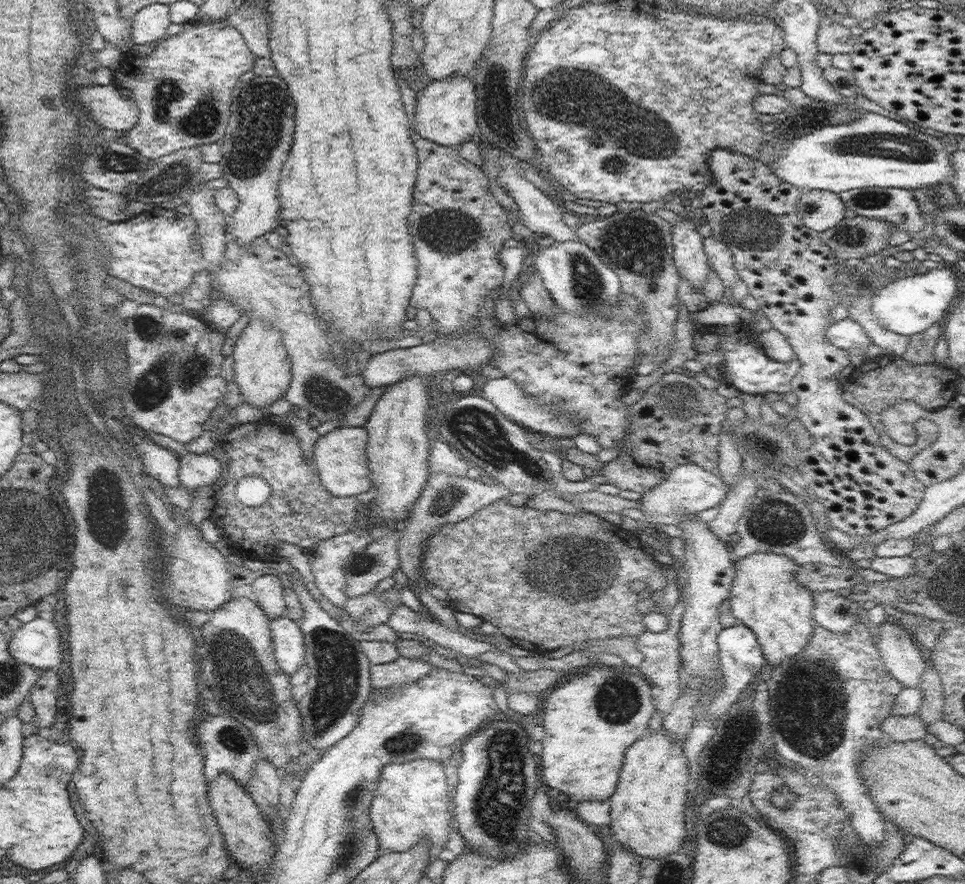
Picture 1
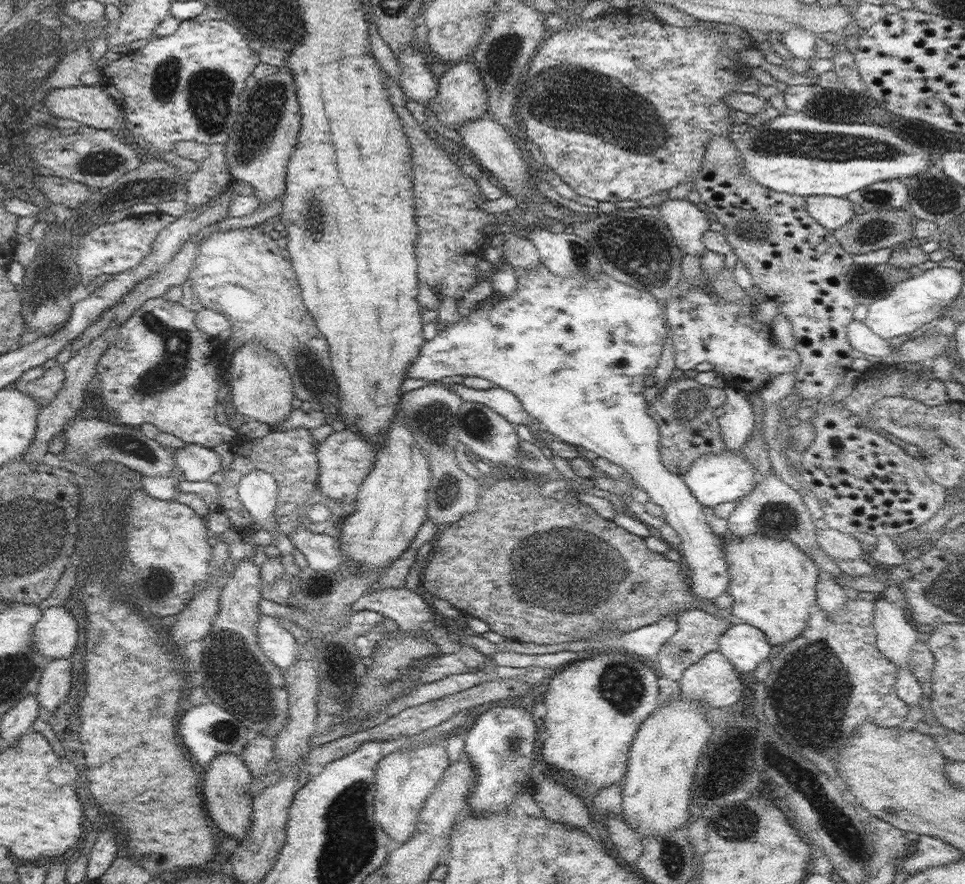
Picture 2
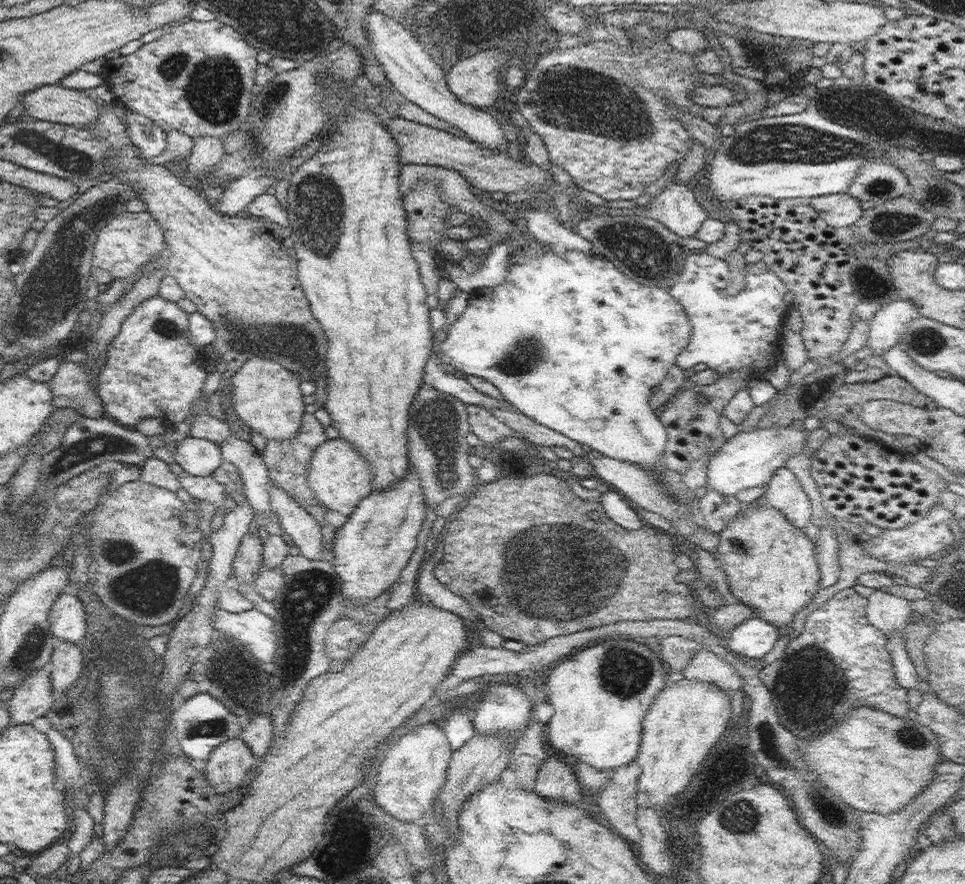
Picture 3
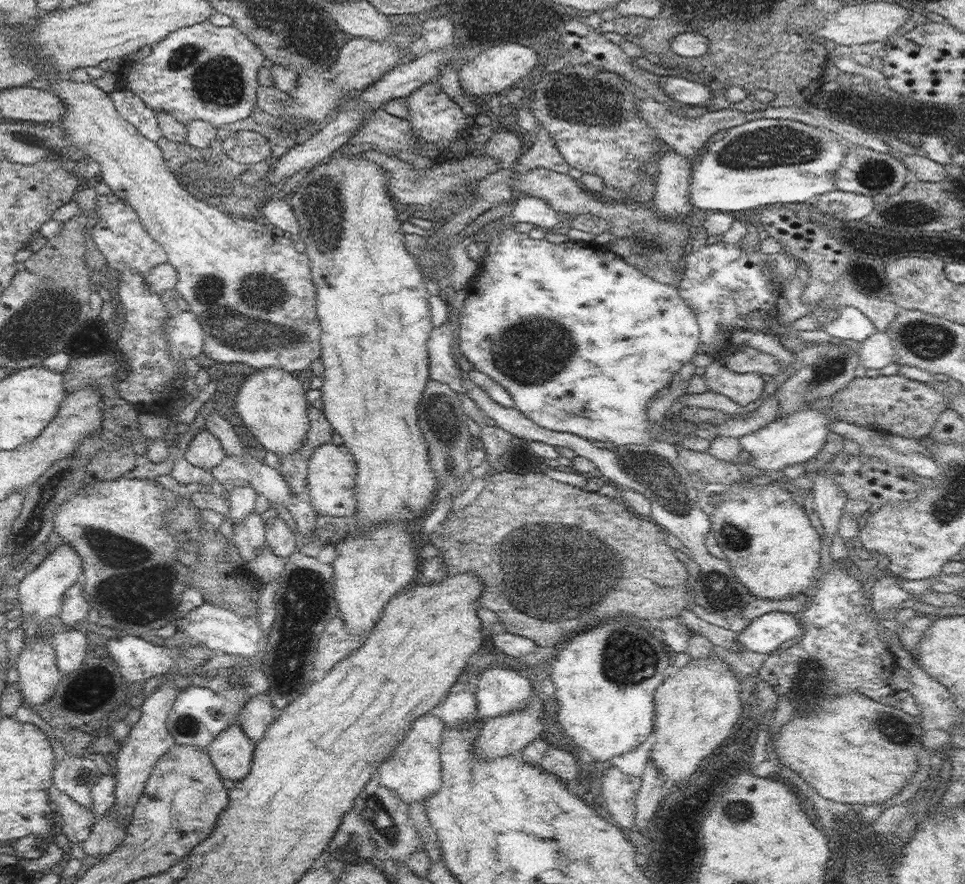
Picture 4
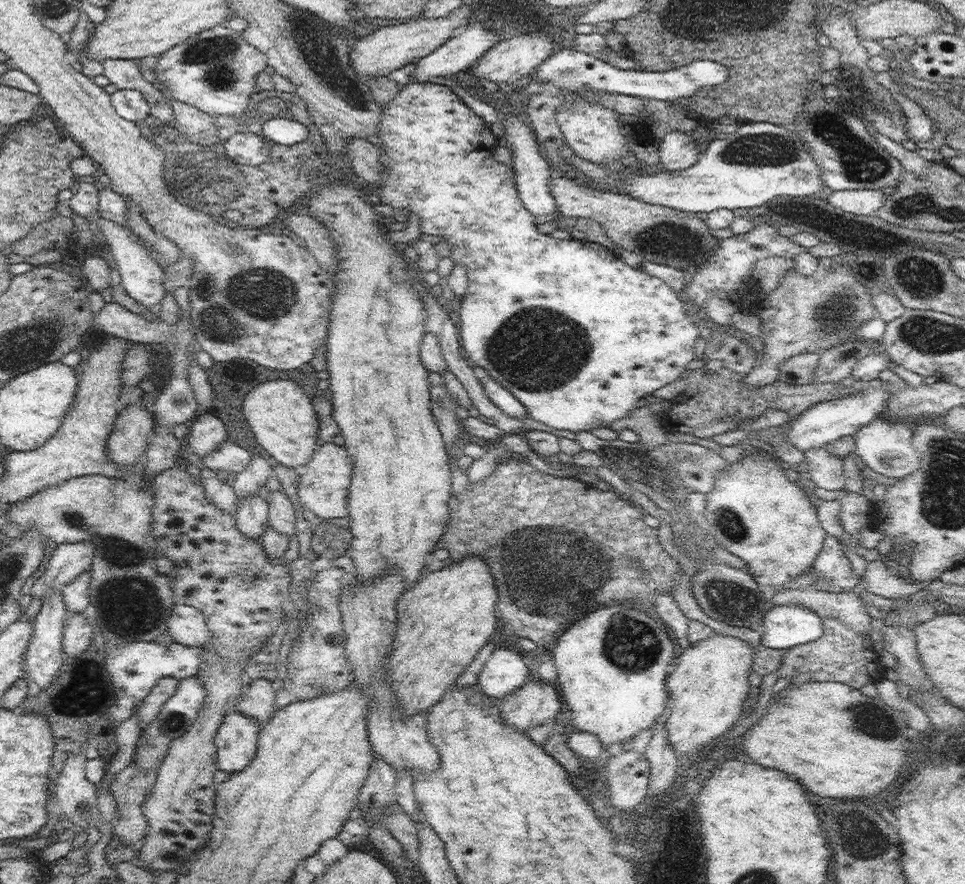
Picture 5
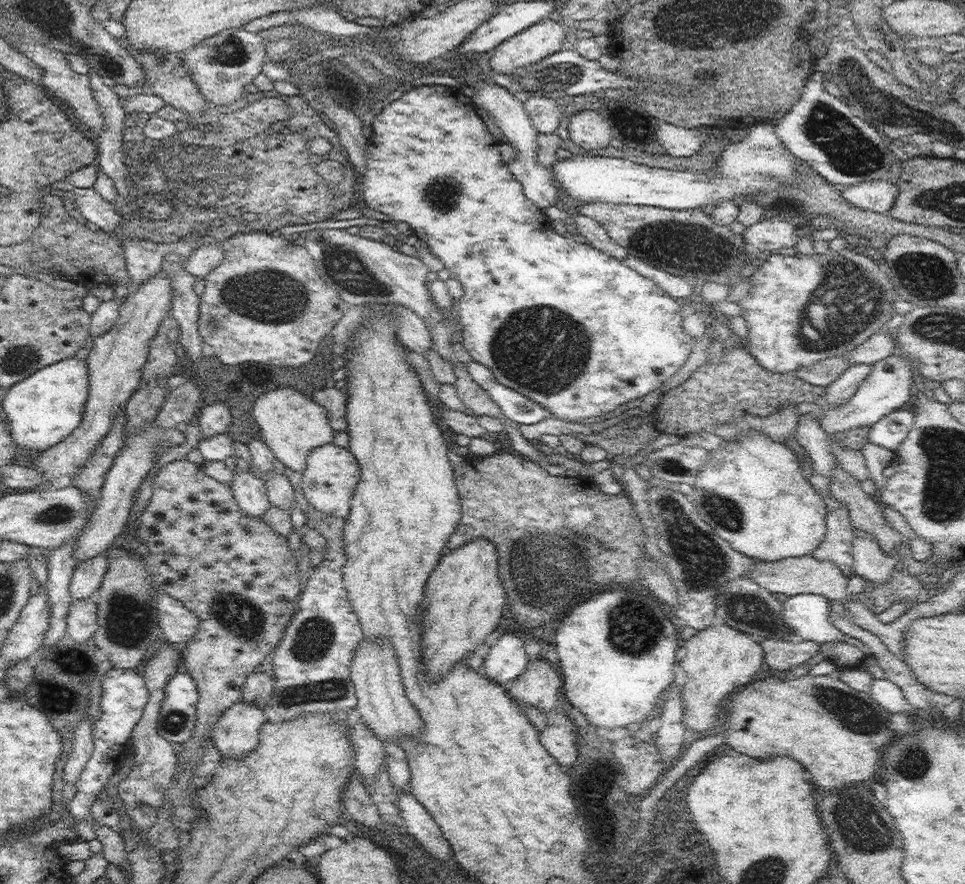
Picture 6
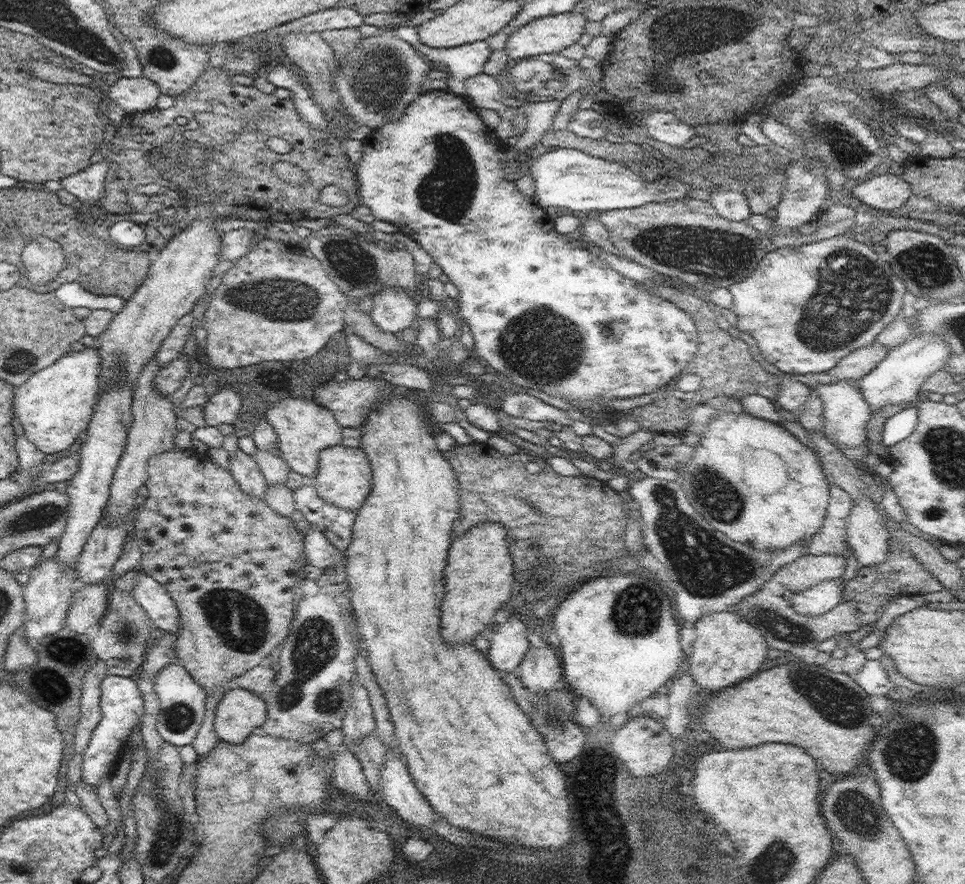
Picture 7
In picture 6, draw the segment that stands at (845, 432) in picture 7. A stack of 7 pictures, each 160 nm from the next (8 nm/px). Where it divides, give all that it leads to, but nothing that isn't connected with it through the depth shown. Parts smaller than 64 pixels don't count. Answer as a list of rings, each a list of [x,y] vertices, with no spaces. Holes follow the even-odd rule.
[[[864,363],[861,367],[851,366],[832,384],[825,386],[822,396],[828,402],[827,407],[842,406],[849,401],[859,387],[860,381],[866,377],[872,368],[872,363]]]

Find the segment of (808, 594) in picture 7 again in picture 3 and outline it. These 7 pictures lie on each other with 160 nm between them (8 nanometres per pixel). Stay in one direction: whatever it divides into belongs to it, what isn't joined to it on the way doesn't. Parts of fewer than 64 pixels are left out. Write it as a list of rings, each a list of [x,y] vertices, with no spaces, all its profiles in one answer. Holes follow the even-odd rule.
[[[756,616],[744,620],[729,633],[730,637],[723,641],[724,644],[736,656],[750,659],[764,658],[779,639],[778,628]]]

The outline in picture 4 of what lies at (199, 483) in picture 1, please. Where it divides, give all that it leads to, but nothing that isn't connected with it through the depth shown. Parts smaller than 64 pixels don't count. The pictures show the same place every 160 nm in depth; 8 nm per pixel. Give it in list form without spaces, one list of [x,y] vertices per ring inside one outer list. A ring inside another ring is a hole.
[[[206,429],[200,430],[189,442],[189,446],[184,459],[190,464],[206,470],[218,466],[227,455],[220,440]]]

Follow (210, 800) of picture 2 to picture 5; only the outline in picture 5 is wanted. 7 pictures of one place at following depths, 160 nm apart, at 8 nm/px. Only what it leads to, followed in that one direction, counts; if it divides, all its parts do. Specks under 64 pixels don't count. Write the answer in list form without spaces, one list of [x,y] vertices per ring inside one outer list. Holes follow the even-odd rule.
[[[239,711],[225,713],[214,737],[217,767],[227,774],[244,770],[257,753],[258,734],[262,725]]]

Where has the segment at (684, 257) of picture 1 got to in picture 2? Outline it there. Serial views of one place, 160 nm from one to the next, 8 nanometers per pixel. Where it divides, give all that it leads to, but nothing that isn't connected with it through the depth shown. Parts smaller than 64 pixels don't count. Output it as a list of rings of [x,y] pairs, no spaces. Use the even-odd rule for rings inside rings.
[[[687,199],[664,202],[658,210],[684,256],[702,256],[706,250],[702,237],[709,228],[706,213]]]

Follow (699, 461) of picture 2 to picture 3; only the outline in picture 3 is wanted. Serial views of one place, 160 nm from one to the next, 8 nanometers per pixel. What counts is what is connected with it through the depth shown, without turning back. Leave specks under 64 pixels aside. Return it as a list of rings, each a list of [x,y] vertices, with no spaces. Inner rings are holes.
[[[799,423],[787,427],[740,430],[722,444],[717,454],[709,459],[707,466],[707,490],[717,490],[720,494],[734,495],[746,488],[764,486],[772,478],[776,469],[782,468],[795,454],[803,454],[808,431]]]

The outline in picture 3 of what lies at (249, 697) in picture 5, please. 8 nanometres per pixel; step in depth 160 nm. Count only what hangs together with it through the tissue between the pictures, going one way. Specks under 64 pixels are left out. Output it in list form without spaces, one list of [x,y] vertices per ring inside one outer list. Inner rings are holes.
[[[254,715],[248,723],[244,723],[241,739],[260,760],[273,746],[273,737],[273,720],[270,715]]]

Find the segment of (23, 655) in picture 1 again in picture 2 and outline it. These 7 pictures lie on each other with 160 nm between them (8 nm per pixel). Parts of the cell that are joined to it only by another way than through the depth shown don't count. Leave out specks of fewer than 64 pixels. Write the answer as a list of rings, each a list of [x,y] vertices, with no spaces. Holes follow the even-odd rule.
[[[63,605],[46,608],[32,629],[33,647],[44,658],[58,660],[72,656],[78,642],[78,622]]]

